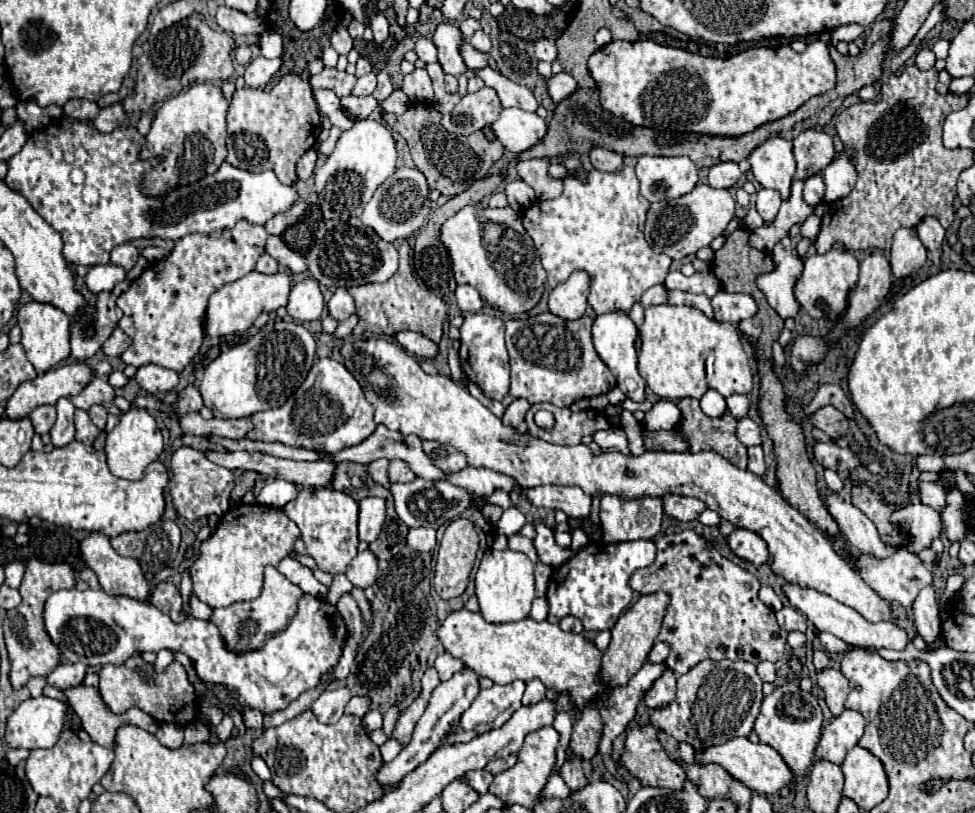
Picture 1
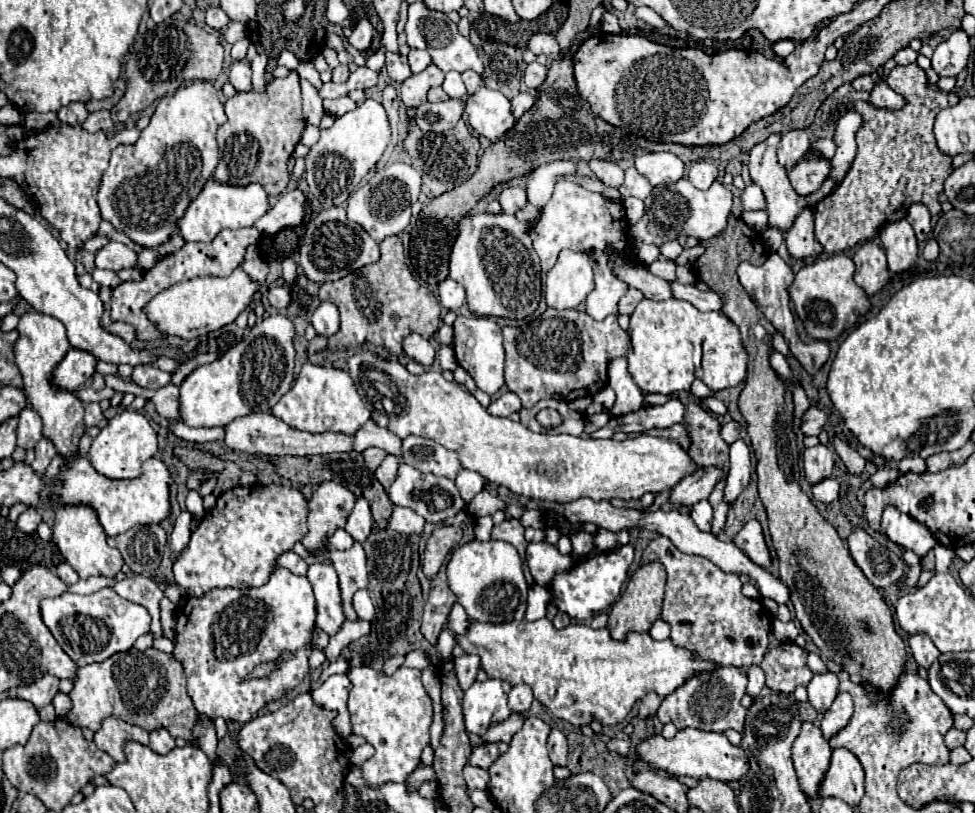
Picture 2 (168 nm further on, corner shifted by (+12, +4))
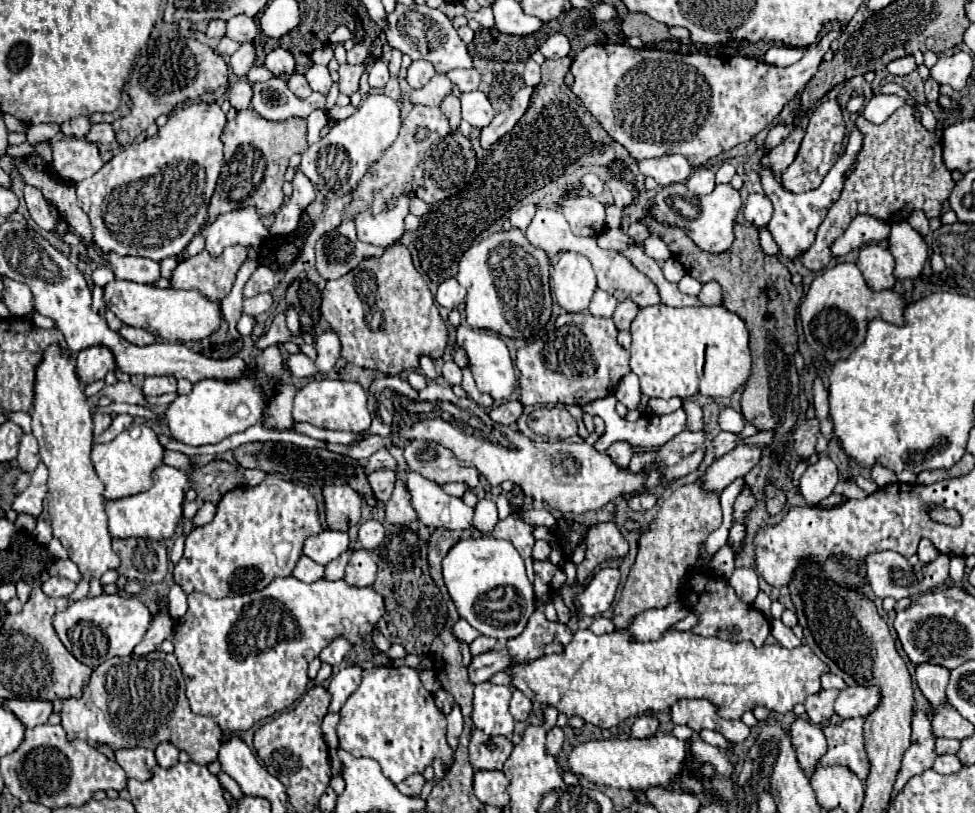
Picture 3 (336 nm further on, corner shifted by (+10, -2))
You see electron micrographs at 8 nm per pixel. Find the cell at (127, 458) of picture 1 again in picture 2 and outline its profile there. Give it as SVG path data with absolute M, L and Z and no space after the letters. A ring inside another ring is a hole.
M122 410L116 418L112 418L108 422L106 428L102 428L102 432L94 438L90 452L88 452L88 460L94 466L94 470L106 478L112 480L132 480L138 478L142 474L142 464L152 458L158 452L158 440L156 440L156 432L150 426L150 422L134 410Z

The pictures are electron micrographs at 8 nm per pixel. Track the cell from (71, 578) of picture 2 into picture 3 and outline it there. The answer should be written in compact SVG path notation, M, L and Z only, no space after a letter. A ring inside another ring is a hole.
M52 576L42 584L42 590L52 598L60 598L60 596L70 596L76 590L76 584L72 580L66 580L66 578Z

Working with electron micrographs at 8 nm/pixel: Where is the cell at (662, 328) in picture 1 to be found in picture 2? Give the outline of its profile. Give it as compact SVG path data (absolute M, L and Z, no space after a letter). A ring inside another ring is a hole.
M642 300L634 314L630 316L630 342L632 342L632 352L628 352L628 370L634 378L634 382L640 386L642 392L654 392L654 394L672 394L672 392L686 392L690 390L690 384L694 382L696 366L701 366L702 372L698 378L714 392L738 386L746 378L746 368L748 368L748 354L746 348L742 346L740 330L734 326L730 318L726 318L721 311L701 312L696 310L690 302L684 300Z

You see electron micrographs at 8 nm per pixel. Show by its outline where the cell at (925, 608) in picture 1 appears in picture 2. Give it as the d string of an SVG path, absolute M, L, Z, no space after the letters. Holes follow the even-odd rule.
M912 636L910 638L910 650L912 650L916 664L922 668L930 668L940 656L940 650L926 636Z

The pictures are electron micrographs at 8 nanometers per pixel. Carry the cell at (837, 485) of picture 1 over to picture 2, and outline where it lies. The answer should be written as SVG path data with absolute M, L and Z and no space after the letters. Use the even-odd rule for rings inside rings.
M826 478L820 484L812 486L811 489L813 498L818 502L824 502L824 504L830 504L840 498L840 484L834 478Z

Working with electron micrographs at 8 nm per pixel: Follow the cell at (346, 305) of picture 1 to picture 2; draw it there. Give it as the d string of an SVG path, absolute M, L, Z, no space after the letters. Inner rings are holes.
M322 302L312 316L312 326L314 326L316 334L330 338L338 332L338 324L340 324L338 308L334 308L334 304L330 304L330 302Z

